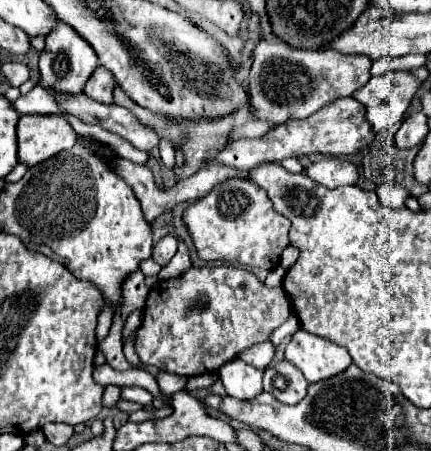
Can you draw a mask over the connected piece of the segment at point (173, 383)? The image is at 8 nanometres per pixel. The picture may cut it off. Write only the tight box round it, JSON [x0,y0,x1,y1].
[141,365,187,395]

